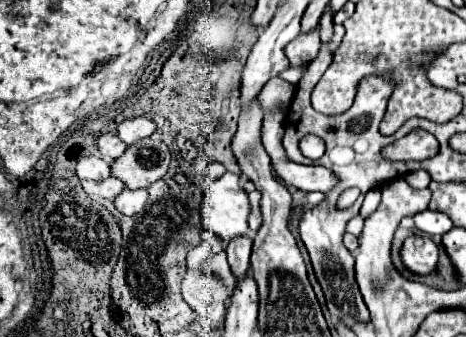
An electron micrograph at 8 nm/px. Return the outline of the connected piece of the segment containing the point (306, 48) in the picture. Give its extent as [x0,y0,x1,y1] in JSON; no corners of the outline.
[284,29,320,67]

